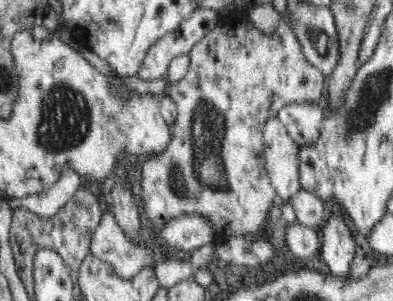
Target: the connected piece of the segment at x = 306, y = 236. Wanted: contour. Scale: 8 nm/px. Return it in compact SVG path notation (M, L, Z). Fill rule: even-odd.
M295 221L286 226L285 244L296 257L314 257L321 249L317 229Z

